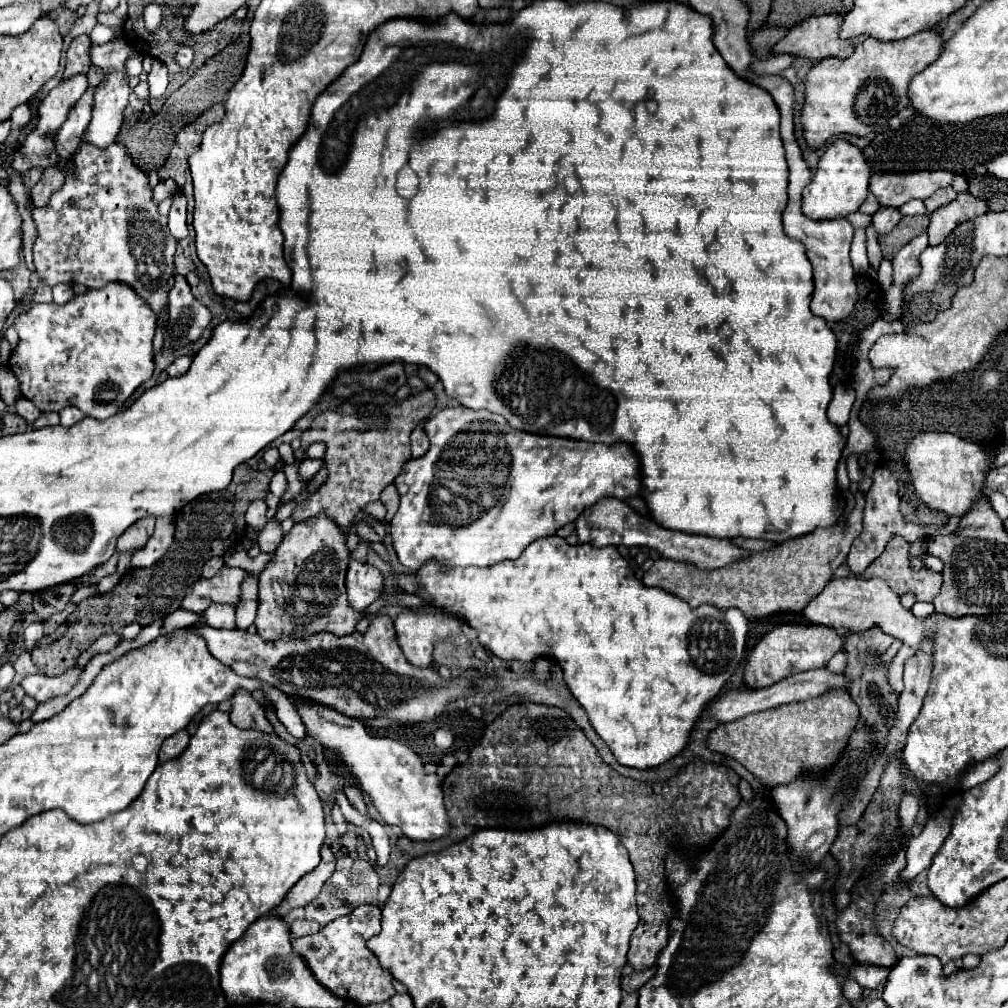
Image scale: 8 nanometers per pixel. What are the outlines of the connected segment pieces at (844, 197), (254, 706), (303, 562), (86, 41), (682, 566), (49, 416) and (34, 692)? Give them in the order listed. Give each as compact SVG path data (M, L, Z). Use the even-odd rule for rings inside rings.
M838 139L832 145L828 145L824 155L820 157L818 169L810 185L804 189L802 211L806 217L814 221L846 217L848 213L858 211L858 207L864 203L868 195L868 181L870 181L870 167L866 165L860 149L848 141Z
M240 689L234 697L232 697L232 711L230 711L230 719L234 725L238 725L240 729L258 729L264 733L274 733L270 721L264 715L264 709L260 703L256 703L252 699L252 695L244 689Z
M312 517L310 521L296 523L274 551L274 559L258 575L260 593L254 621L258 635L264 641L276 641L280 637L308 637L322 631L334 633L336 637L354 633L364 613L354 611L346 599L344 579L348 557L346 535L328 517ZM274 583L280 585L282 595L274 593Z
M88 35L78 36L70 43L70 47L66 51L66 67L74 67L74 69L66 69L64 77L86 73L90 69L90 47L91 39Z
M858 493L854 509L850 513L844 513L844 517L850 519L846 531L840 529L838 525L830 529L816 529L804 537L784 541L776 549L752 553L748 559L736 561L734 565L728 565L724 569L700 571L688 563L658 559L644 573L642 583L646 587L664 589L684 599L690 607L698 607L704 603L720 609L736 607L750 621L776 613L802 613L806 603L826 587L834 571L846 561L852 541L862 531L862 509L864 509L864 497L862 493Z
M42 413L34 423L32 427L34 429L42 429L42 427L50 427L50 425L58 425L60 419L58 419L58 413Z
M72 667L68 669L62 677L48 677L48 675L42 675L42 673L36 673L36 675L26 675L20 685L24 687L24 691L28 695L32 695L38 703L44 703L46 699L50 697L56 697L56 695L66 695L78 681L78 677L82 675L80 669Z

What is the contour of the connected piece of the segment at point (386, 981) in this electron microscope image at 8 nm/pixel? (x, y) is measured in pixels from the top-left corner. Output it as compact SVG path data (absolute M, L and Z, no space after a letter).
M360 905L358 909L354 909L354 913L332 921L318 933L294 939L292 945L294 951L306 959L308 967L326 989L330 989L348 1003L366 1007L370 1003L382 1003L394 995L392 973L382 969L374 953L366 947L366 941L378 935L378 929L380 909L376 909L374 905Z

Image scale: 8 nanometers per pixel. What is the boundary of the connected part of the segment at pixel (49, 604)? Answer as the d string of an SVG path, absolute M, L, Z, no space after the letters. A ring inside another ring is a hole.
M58 585L54 589L42 591L34 595L34 611L40 619L48 619L50 615L62 611L74 593L74 585Z

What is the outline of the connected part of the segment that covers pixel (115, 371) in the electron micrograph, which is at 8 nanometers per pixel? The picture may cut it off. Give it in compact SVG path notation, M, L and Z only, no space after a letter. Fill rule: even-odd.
M108 283L104 289L90 289L84 295L76 295L66 305L34 305L16 317L14 327L20 335L20 343L12 351L8 367L20 383L22 397L32 401L40 411L62 411L72 405L88 417L108 419L120 411L122 403L144 381L152 377L152 337L156 331L156 315L128 285Z

